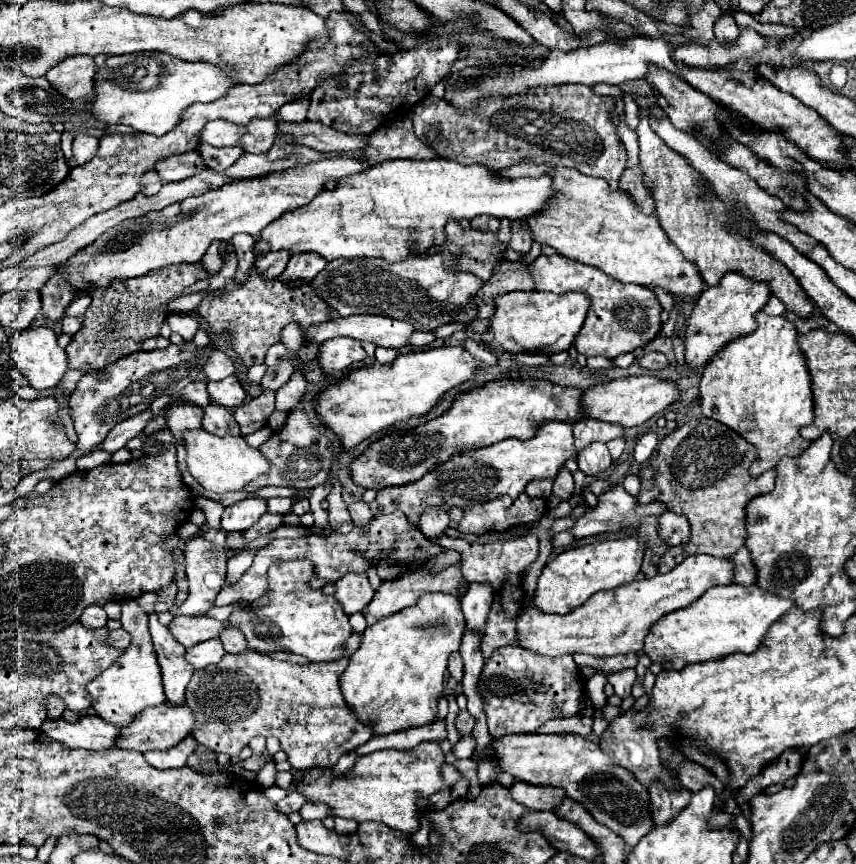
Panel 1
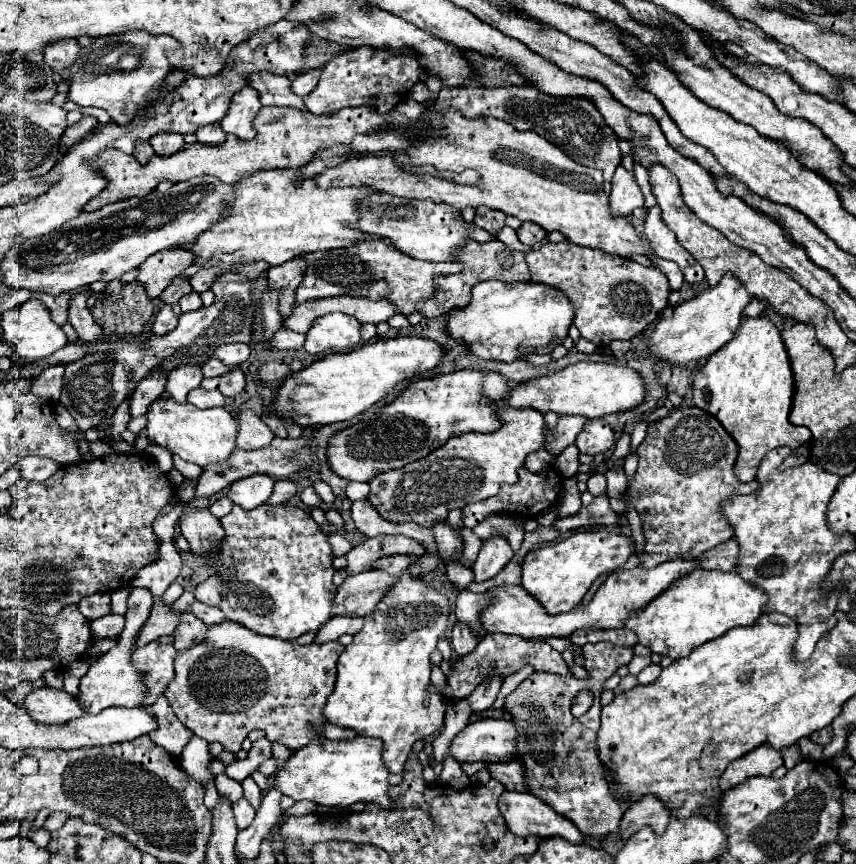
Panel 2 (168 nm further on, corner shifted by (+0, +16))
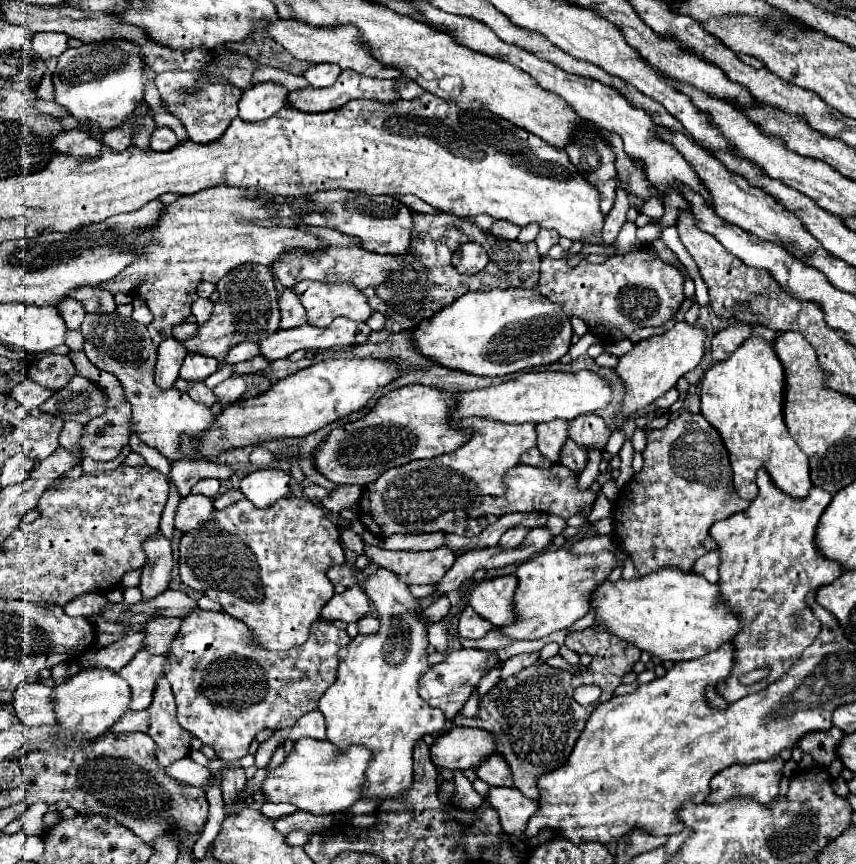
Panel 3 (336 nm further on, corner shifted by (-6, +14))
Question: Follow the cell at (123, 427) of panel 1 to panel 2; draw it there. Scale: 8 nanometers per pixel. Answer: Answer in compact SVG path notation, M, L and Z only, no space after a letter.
M160 368L148 374L144 380L140 380L130 400L132 418L144 416L148 410L148 404L152 404L152 400L156 400L164 392L164 388L166 388L166 374Z

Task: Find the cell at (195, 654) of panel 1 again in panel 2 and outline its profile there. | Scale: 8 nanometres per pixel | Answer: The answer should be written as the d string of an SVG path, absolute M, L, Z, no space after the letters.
M184 612L180 616L180 622L176 626L176 632L172 634L174 636L174 642L172 646L176 650L184 650L184 648L190 648L192 644L198 644L200 640L204 640L204 632L208 630L208 626L198 620L194 614L190 612Z

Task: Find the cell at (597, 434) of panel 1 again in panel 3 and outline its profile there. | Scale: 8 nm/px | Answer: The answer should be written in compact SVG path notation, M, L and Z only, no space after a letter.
M550 420L550 422L542 422L536 426L538 432L538 450L550 460L550 462L560 462L560 450L564 446L564 442L568 440L568 422L562 420Z

